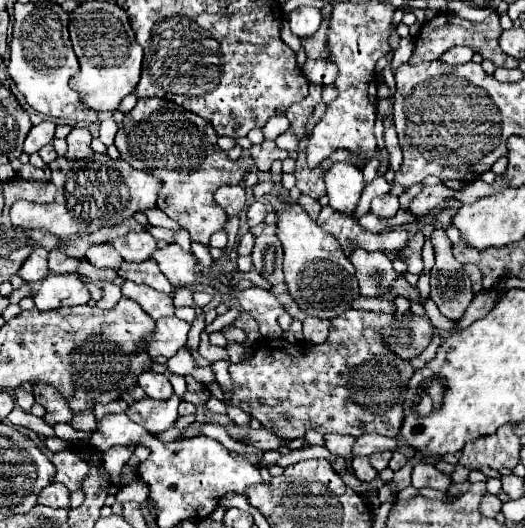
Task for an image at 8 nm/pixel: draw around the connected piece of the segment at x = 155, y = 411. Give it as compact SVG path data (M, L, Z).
M172 395L166 401L156 401L156 399L144 397L142 401L128 407L126 415L134 423L146 427L150 433L162 433L162 431L174 427L176 419L178 419L178 403L180 403L180 397L176 397L176 395Z

